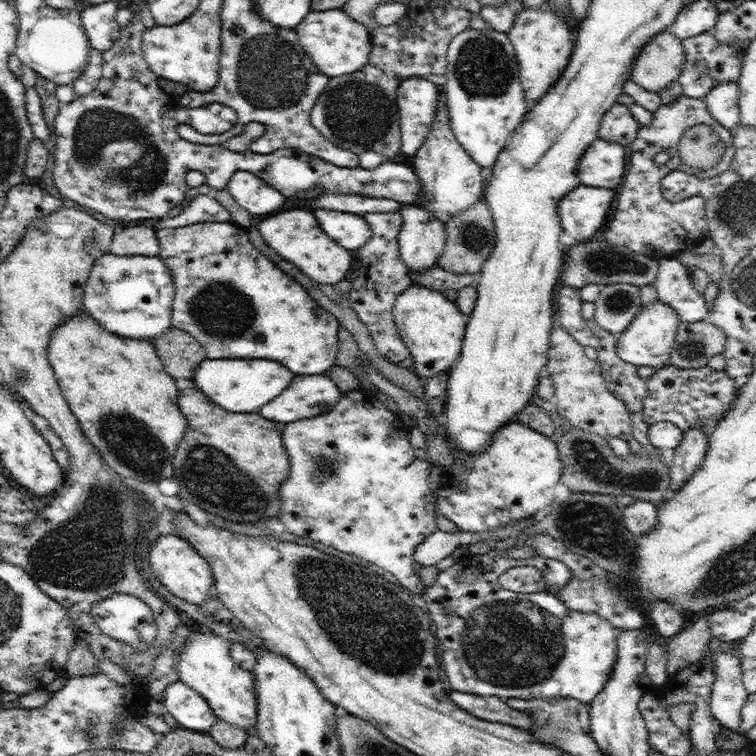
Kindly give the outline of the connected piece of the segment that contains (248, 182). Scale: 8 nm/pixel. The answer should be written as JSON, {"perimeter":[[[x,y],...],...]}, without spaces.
{"perimeter":[[[238,169],[228,185],[228,192],[247,212],[252,214],[273,214],[282,207],[286,198],[276,188],[258,178],[257,174]]]}

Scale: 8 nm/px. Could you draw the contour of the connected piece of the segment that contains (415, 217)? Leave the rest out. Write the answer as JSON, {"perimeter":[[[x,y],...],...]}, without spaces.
{"perimeter":[[[400,203],[399,214],[402,218],[402,229],[398,235],[398,246],[402,261],[408,265],[408,269],[416,273],[428,269],[433,272],[438,267],[440,255],[445,249],[445,224],[416,203]]]}

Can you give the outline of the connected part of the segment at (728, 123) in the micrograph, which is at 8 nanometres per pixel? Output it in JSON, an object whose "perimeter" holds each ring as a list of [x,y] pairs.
{"perimeter":[[[722,82],[714,86],[702,100],[712,117],[726,129],[733,131],[740,121],[739,97],[736,82]]]}

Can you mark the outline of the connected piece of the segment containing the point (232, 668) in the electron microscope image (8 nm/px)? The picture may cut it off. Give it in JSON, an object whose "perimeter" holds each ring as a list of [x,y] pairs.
{"perimeter":[[[208,630],[190,632],[183,644],[176,670],[178,678],[201,695],[218,719],[240,726],[249,732],[254,731],[258,718],[257,696],[254,691],[254,674],[244,670],[232,660],[230,641],[222,639]]]}

